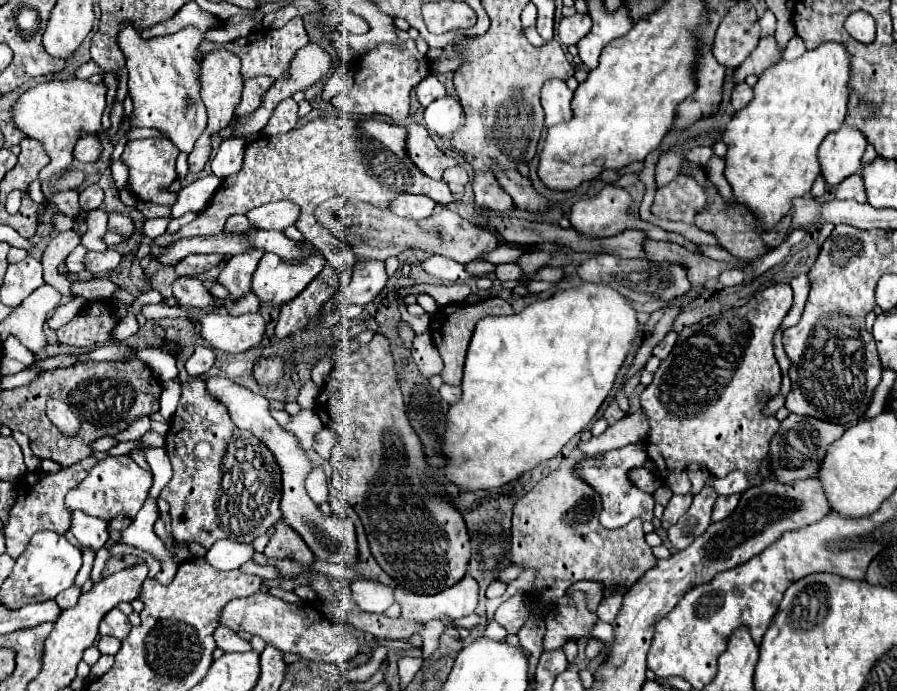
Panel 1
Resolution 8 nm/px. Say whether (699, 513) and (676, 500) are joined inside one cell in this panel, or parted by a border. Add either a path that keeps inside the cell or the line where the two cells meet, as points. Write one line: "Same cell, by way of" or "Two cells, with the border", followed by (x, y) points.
Two cells, with the border (668, 530), (669, 527), (678, 523), (679, 519), (687, 513), (694, 497)

